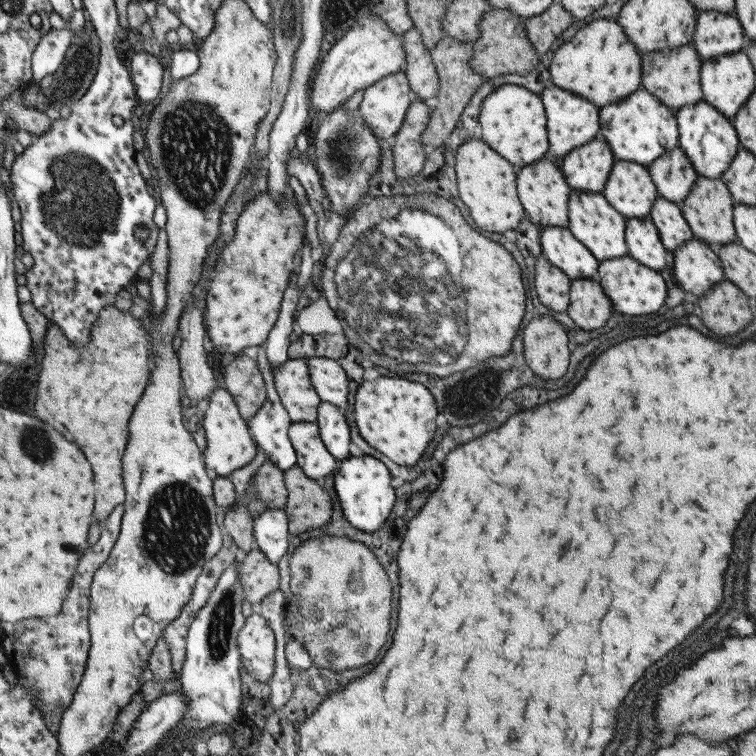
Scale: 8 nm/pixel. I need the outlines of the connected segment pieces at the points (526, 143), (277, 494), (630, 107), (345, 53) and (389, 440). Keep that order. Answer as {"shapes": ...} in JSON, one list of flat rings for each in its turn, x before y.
{"shapes":[[[505,82,492,89,482,102,479,123,483,136,481,139,517,169,540,160,548,152,547,116,541,95,523,86]],[[274,462,264,463,257,472,250,478,250,484,255,484,255,488,262,501,268,503,270,509,283,509,288,502,288,490,284,481,284,471]],[[642,88,614,104,599,109,599,137,610,146,615,160,648,166,679,144,677,118,668,106]],[[367,15,360,19,322,58,310,89,310,109,326,116,345,103,355,92,403,69,406,51,402,35,394,33,382,18]],[[382,376,374,382,362,382,354,398,356,402,352,414,364,440,396,464,414,466,436,434,438,408,430,390,418,382]]]}

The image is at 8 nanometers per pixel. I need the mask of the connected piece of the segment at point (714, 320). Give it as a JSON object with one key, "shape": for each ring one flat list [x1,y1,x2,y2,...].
{"shape":[[727,279,700,296,696,307,704,324,722,336,734,336,754,320,749,296]]}

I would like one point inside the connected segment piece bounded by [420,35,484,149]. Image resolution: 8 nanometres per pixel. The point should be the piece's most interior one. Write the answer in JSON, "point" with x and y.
{"point":[458,81]}

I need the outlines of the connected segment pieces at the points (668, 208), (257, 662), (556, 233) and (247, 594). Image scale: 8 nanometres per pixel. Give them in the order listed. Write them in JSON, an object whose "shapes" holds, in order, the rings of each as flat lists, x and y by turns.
{"shapes":[[[658,196,650,212,651,220,659,230,662,244,666,247,669,258,682,244,694,237,688,222,682,216,680,204,674,204,662,196]],[[258,611,245,618,244,628,238,632,238,650,240,651,241,664,247,672,260,682,269,683,274,674,276,636,270,624]],[[567,227,540,229,543,256,573,280,597,277,600,261]],[[251,549,246,551,245,555,241,557,238,556,237,566,239,566,238,577,242,581,242,587,244,587,244,599,251,602,253,605,258,605,261,600,266,598,266,595,272,594,274,590,280,588,280,572,278,566,274,565,272,562,269,562,268,557,262,553,259,549]]]}

